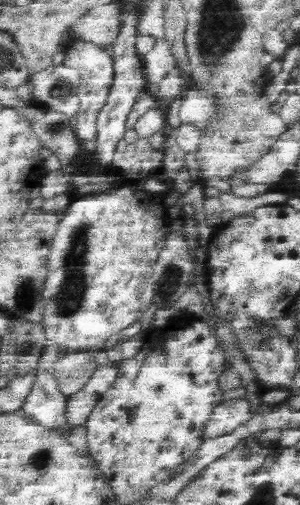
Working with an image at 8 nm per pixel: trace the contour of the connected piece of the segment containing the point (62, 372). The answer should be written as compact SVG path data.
M107 343L87 351L64 352L63 358L58 358L52 368L61 394L76 395L92 378L98 365L97 355L105 350L118 350L121 346Z

